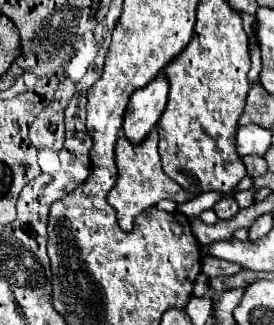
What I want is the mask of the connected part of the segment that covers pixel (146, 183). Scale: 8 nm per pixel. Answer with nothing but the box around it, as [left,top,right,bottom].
[107,129,193,231]

